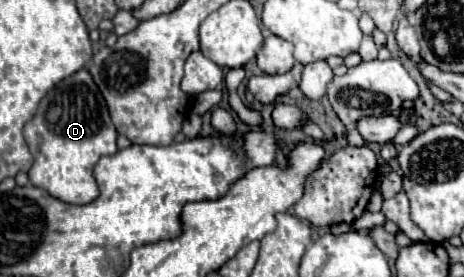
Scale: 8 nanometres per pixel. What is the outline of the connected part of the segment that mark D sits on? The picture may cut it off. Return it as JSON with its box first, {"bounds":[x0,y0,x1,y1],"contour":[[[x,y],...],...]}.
{"bounds":[24,68,118,204],"contour":[[[86,68],[58,82],[40,100],[32,120],[24,124],[24,138],[34,156],[28,178],[34,186],[68,204],[90,204],[98,196],[92,176],[94,164],[118,150],[116,128],[108,116],[106,102]]]}

